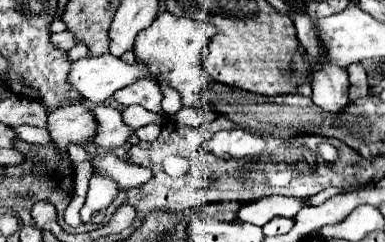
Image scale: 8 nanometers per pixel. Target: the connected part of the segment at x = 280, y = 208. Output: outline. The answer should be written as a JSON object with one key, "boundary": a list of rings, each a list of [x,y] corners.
{"boundary":[[[336,187],[326,188],[309,198],[295,198],[295,197],[263,197],[251,203],[245,203],[241,207],[241,211],[237,213],[237,219],[253,223],[253,225],[265,225],[267,221],[271,221],[273,217],[295,217],[299,213],[299,209],[305,206],[317,206],[324,203],[330,197],[344,193],[345,190]]]}

